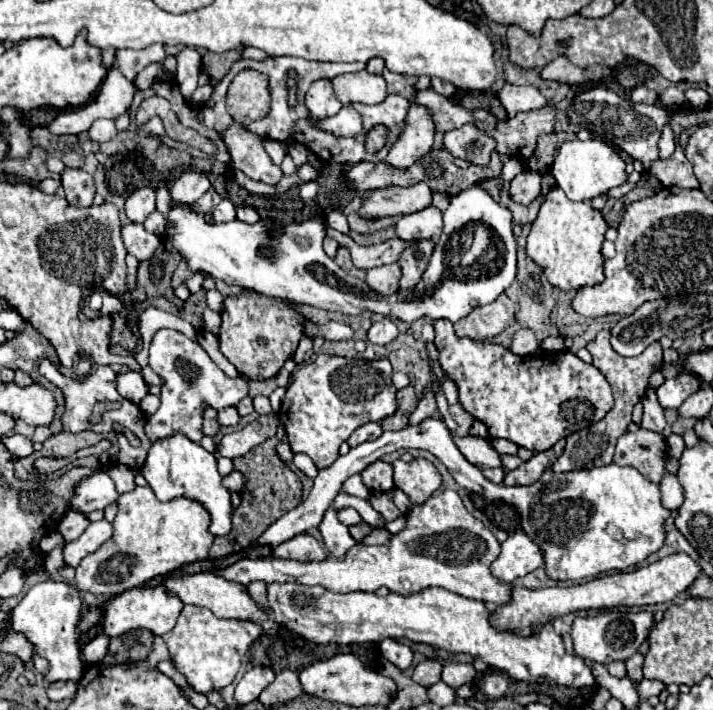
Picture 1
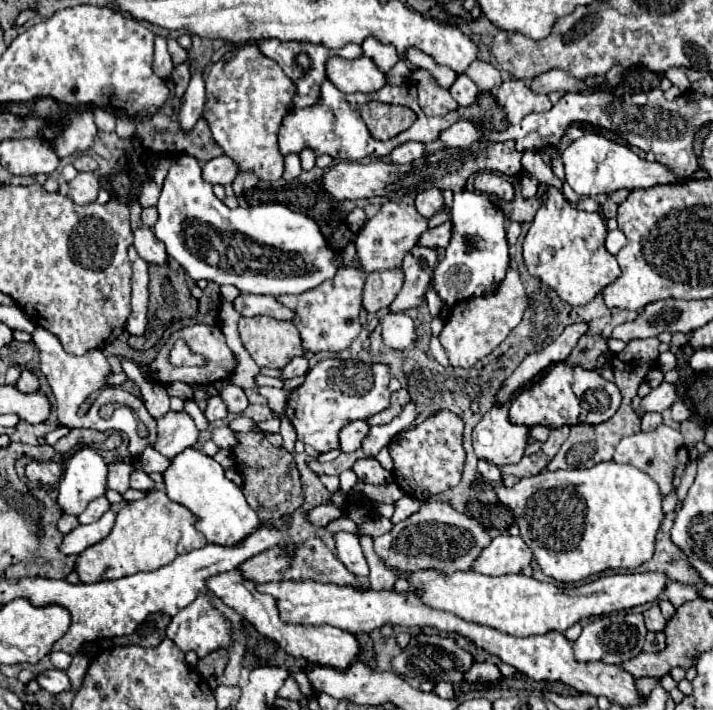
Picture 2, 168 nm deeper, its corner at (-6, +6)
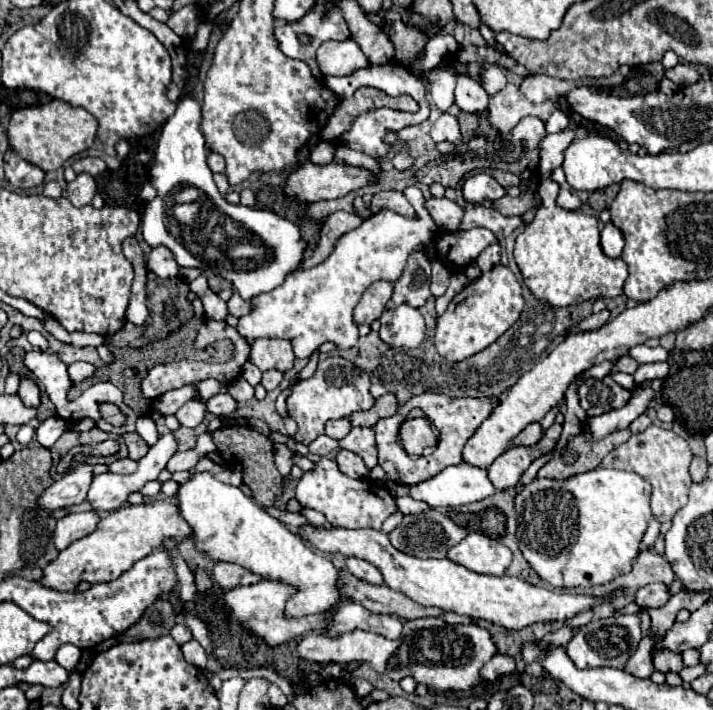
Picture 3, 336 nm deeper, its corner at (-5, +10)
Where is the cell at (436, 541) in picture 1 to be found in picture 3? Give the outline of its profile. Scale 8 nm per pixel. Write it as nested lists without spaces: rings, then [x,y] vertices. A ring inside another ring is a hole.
[[[430,510],[418,516],[404,516],[390,534],[394,548],[416,558],[446,558],[446,550],[466,536],[466,528],[456,526],[448,516]]]

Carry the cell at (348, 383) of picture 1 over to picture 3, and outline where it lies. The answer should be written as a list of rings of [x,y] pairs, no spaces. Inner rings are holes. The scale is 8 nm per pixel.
[[[330,356],[322,360],[314,372],[314,376],[300,380],[294,388],[292,394],[286,398],[286,412],[288,416],[298,424],[296,440],[302,444],[310,444],[316,440],[320,434],[324,434],[324,424],[332,418],[340,416],[350,416],[356,410],[368,410],[374,406],[374,398],[370,396],[370,378],[364,370],[358,370],[352,362],[340,358],[340,356]]]

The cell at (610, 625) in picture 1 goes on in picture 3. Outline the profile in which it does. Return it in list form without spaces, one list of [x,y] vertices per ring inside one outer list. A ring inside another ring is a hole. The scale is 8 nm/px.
[[[610,616],[602,620],[592,620],[590,624],[582,626],[578,634],[566,646],[568,658],[576,664],[576,668],[590,668],[590,666],[612,666],[624,670],[628,658],[636,652],[642,640],[640,632],[640,616]]]

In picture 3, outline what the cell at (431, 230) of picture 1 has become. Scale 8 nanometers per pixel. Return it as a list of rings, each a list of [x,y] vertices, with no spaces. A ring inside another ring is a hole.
[[[404,188],[404,196],[414,206],[418,218],[406,218],[390,208],[366,218],[362,226],[342,234],[334,252],[312,270],[300,270],[270,292],[252,298],[252,310],[240,318],[238,332],[252,344],[258,338],[286,338],[292,342],[296,358],[310,358],[324,344],[334,342],[338,348],[352,348],[358,342],[358,326],[352,320],[352,310],[364,290],[376,280],[396,282],[402,276],[410,252],[424,248],[434,240],[438,226],[426,210],[426,198],[420,188]]]

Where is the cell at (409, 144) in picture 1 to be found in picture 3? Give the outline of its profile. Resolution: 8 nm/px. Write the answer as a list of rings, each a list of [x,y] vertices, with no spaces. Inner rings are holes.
[[[400,150],[400,152],[396,152],[396,156],[392,158],[392,164],[394,164],[394,168],[396,170],[408,170],[410,166],[412,166],[412,162],[414,162],[414,158],[406,152],[406,150]]]

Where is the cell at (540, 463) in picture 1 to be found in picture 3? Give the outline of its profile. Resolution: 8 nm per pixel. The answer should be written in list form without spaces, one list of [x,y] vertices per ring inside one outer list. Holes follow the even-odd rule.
[[[552,424],[544,438],[530,446],[530,448],[524,448],[524,446],[512,446],[508,448],[504,454],[500,454],[494,464],[488,468],[488,478],[490,482],[498,488],[498,490],[506,490],[506,488],[514,488],[516,482],[520,480],[520,476],[524,474],[524,470],[536,460],[540,458],[542,454],[546,454],[548,450],[554,448],[556,440],[560,438],[560,432],[562,432],[562,426],[560,424]]]

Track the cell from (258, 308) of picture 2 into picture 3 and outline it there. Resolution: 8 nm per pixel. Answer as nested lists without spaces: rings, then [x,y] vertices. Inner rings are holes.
[[[238,292],[232,294],[232,298],[226,302],[226,306],[228,306],[228,314],[238,316],[238,318],[250,312],[250,300],[242,300],[242,296]]]

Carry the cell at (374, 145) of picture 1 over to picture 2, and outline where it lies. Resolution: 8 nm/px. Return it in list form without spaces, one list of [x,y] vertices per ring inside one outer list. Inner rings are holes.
[[[369,102],[363,106],[361,116],[377,140],[389,140],[415,122],[415,114],[405,106],[391,106],[383,102]]]

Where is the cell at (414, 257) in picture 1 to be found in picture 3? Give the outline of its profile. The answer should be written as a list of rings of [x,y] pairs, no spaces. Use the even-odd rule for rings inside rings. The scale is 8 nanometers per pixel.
[[[418,250],[410,254],[406,270],[402,278],[394,284],[394,294],[386,308],[398,308],[400,304],[408,304],[414,308],[420,308],[426,304],[426,300],[432,296],[430,292],[430,262],[428,258]]]

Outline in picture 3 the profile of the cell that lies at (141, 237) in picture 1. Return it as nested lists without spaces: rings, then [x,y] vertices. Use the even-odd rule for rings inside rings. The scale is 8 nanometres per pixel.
[[[158,246],[148,256],[148,270],[160,278],[176,278],[180,266],[176,264],[174,254],[166,246]]]

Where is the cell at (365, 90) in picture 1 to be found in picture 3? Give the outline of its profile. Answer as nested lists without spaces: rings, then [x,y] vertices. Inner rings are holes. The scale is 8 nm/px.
[[[352,38],[342,42],[336,40],[322,42],[320,48],[316,50],[316,62],[318,70],[324,76],[346,76],[358,68],[368,66],[364,52]]]

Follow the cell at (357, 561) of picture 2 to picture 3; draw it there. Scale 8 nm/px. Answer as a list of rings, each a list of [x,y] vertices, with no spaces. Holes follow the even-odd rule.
[[[346,558],[346,568],[352,576],[356,576],[358,580],[364,580],[368,584],[376,584],[376,586],[382,586],[384,580],[382,580],[382,574],[376,566],[372,566],[370,562],[366,560],[360,560],[360,558]]]

